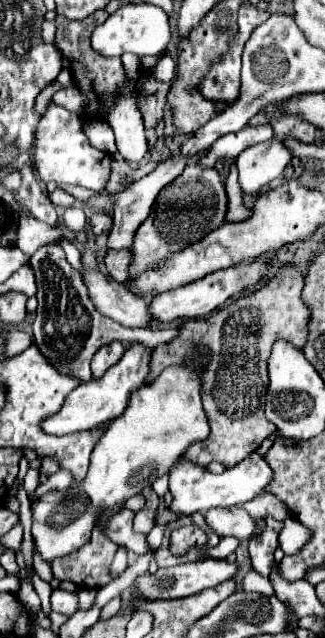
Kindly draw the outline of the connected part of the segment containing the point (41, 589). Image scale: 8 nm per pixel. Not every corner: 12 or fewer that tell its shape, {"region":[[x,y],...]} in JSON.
{"region":[[39,576],[32,583],[41,600],[41,610],[48,616],[51,612],[50,596],[53,589]]}

